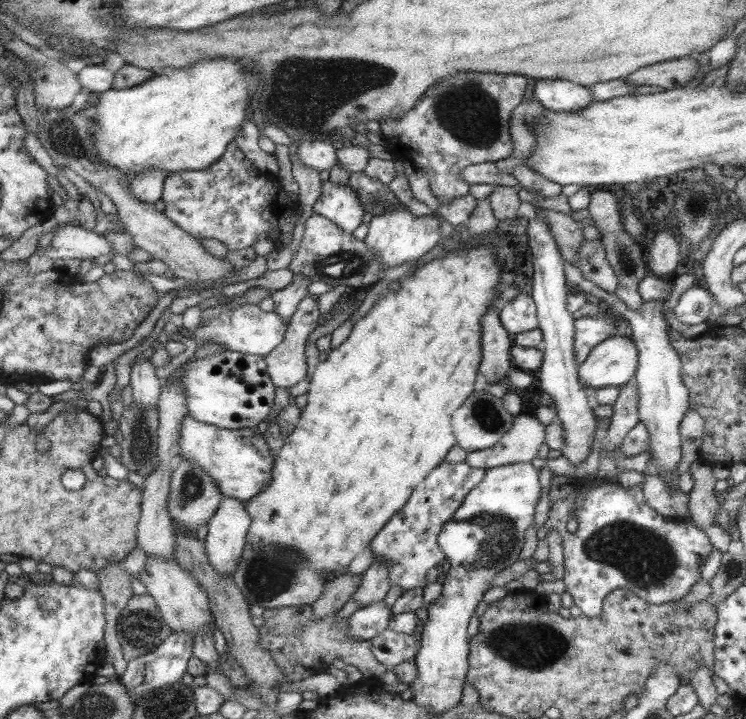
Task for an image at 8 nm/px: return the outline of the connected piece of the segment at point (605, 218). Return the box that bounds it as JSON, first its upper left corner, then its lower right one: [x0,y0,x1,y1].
[587,190,648,310]

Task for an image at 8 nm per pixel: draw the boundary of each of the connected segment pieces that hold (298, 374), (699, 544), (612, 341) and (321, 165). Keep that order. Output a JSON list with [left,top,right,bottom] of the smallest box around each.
[[265,294,320,388],[536,476,713,617],[580,336,638,388],[296,138,336,171]]

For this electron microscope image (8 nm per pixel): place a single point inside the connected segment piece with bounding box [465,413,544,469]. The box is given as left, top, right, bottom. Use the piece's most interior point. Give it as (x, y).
(520, 443)

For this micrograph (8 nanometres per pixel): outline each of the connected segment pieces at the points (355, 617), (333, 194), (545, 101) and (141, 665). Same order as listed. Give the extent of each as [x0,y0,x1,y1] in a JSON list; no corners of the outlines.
[[346,600,391,640],[312,180,363,233],[532,79,593,111],[117,633,192,703]]

